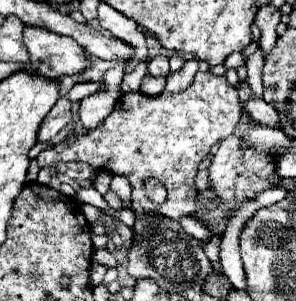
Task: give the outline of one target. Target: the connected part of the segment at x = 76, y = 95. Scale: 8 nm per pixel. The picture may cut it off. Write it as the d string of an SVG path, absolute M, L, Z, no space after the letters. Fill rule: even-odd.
M83 82L83 84L75 84L69 90L67 98L71 102L81 102L83 98L87 98L91 94L97 94L97 92L103 92L103 90L105 90L105 82Z

